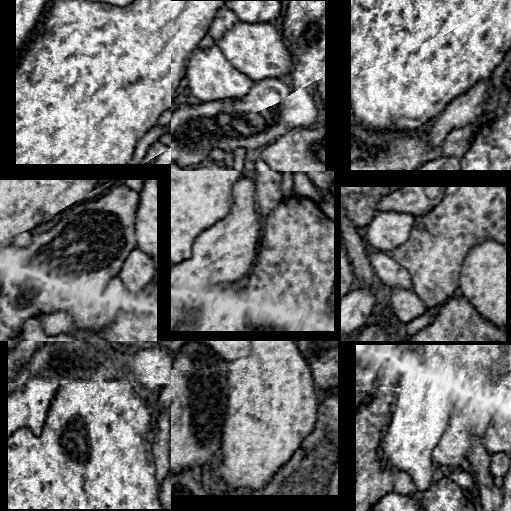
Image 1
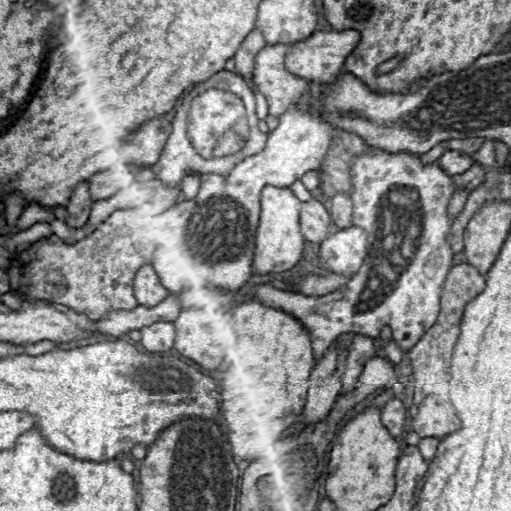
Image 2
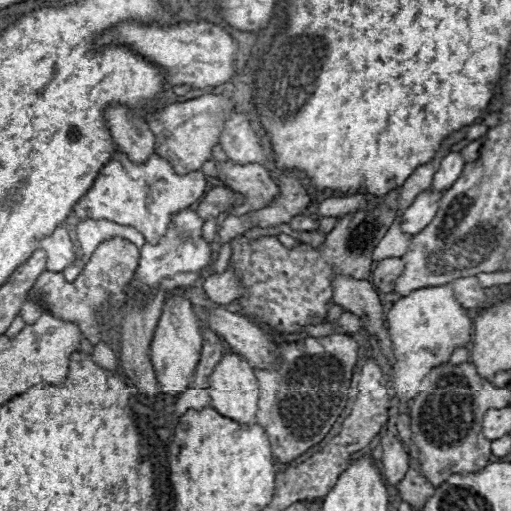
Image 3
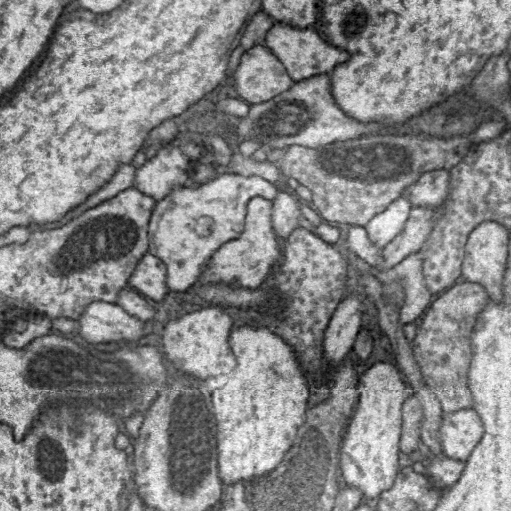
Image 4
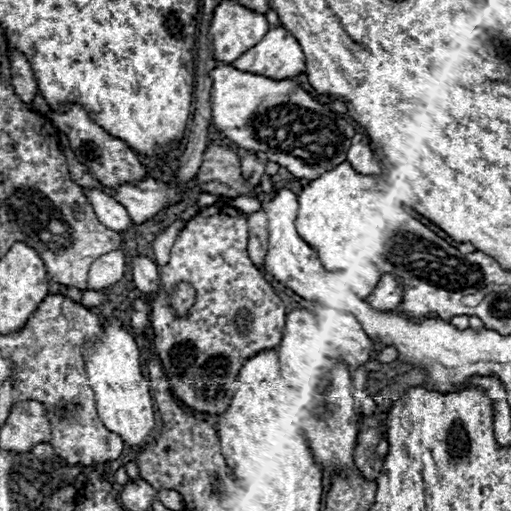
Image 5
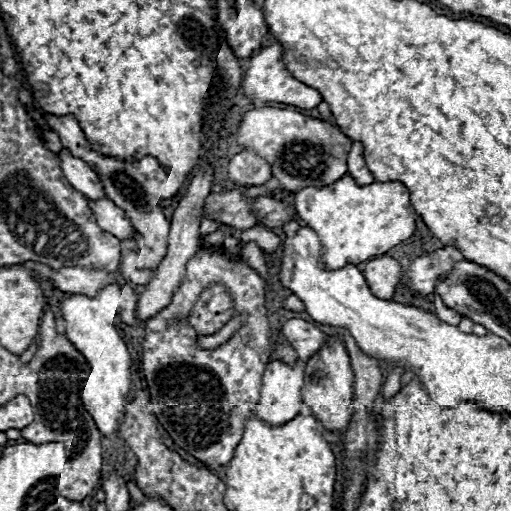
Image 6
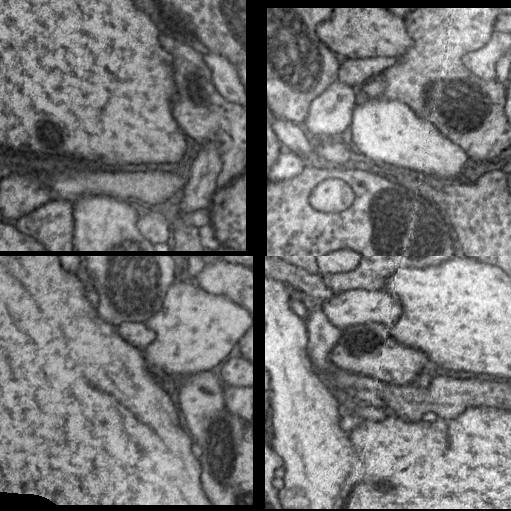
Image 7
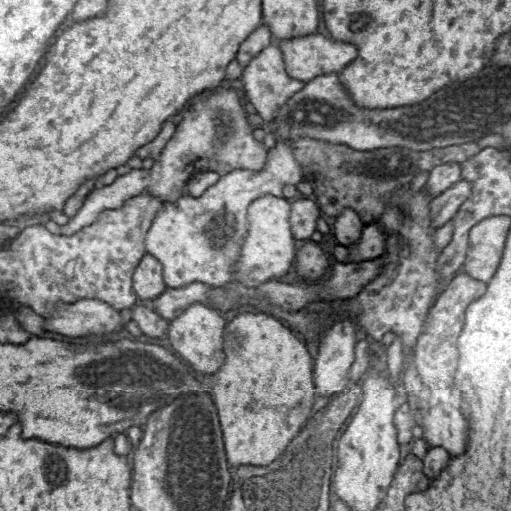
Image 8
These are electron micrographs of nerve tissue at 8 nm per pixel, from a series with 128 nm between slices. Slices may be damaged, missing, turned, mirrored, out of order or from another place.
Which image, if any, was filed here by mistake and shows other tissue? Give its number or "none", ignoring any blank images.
none

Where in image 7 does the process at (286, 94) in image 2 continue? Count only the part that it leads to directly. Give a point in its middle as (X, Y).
(53, 223)

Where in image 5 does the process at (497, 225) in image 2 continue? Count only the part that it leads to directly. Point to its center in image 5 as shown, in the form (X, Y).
(19, 282)

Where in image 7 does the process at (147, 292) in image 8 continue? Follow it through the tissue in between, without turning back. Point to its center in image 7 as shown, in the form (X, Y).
(238, 371)

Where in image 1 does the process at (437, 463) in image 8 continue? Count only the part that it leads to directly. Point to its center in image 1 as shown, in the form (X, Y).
(500, 460)

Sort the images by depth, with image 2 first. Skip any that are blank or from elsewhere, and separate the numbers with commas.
2, 8, 4, 1, 5, 7, 6, 3

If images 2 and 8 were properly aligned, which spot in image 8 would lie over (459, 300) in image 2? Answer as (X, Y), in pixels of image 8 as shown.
(462, 306)

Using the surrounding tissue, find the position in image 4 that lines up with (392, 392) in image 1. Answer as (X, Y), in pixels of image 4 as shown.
(358, 393)

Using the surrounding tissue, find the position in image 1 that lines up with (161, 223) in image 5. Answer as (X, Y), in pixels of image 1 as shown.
(352, 237)

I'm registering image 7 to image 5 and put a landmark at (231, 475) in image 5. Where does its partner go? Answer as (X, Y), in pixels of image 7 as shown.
(492, 267)

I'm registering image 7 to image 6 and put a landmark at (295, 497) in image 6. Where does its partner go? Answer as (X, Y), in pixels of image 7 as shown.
(478, 341)

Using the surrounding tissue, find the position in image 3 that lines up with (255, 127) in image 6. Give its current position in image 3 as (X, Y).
(250, 112)

